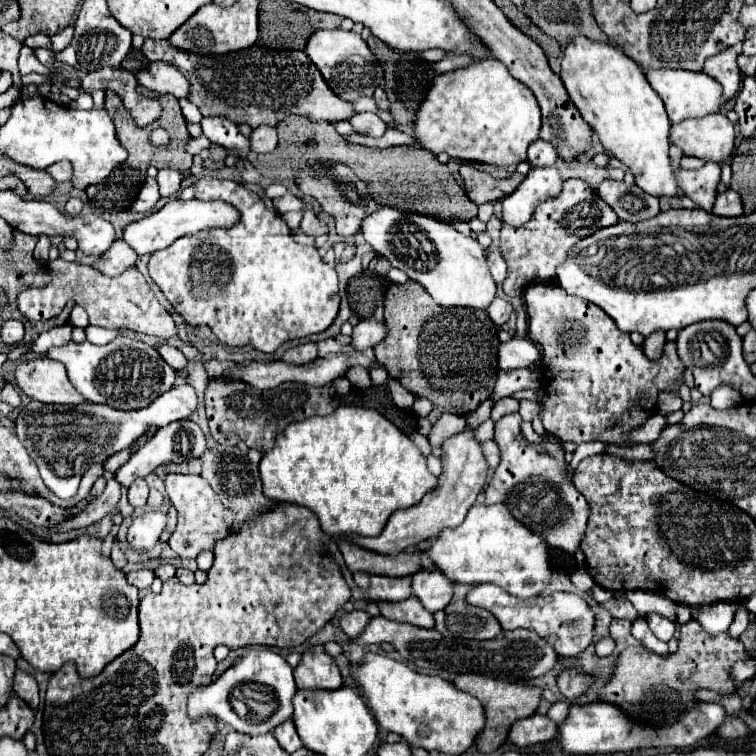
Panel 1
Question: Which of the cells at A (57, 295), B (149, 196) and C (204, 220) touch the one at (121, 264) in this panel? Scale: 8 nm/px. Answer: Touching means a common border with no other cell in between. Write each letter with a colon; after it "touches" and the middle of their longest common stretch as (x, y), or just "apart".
A: touches (110, 276)
B: apart
C: touches (129, 246)

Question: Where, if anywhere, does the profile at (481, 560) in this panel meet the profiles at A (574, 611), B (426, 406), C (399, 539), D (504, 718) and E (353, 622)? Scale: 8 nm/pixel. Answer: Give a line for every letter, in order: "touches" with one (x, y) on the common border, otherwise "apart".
A: touches (504, 590)
B: apart
C: touches (459, 523)
D: apart
E: apart

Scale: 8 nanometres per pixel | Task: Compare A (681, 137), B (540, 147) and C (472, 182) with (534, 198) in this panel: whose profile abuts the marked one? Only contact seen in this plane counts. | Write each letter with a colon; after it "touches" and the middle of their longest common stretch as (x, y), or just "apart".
A: apart
B: touches (543, 167)
C: touches (514, 190)

